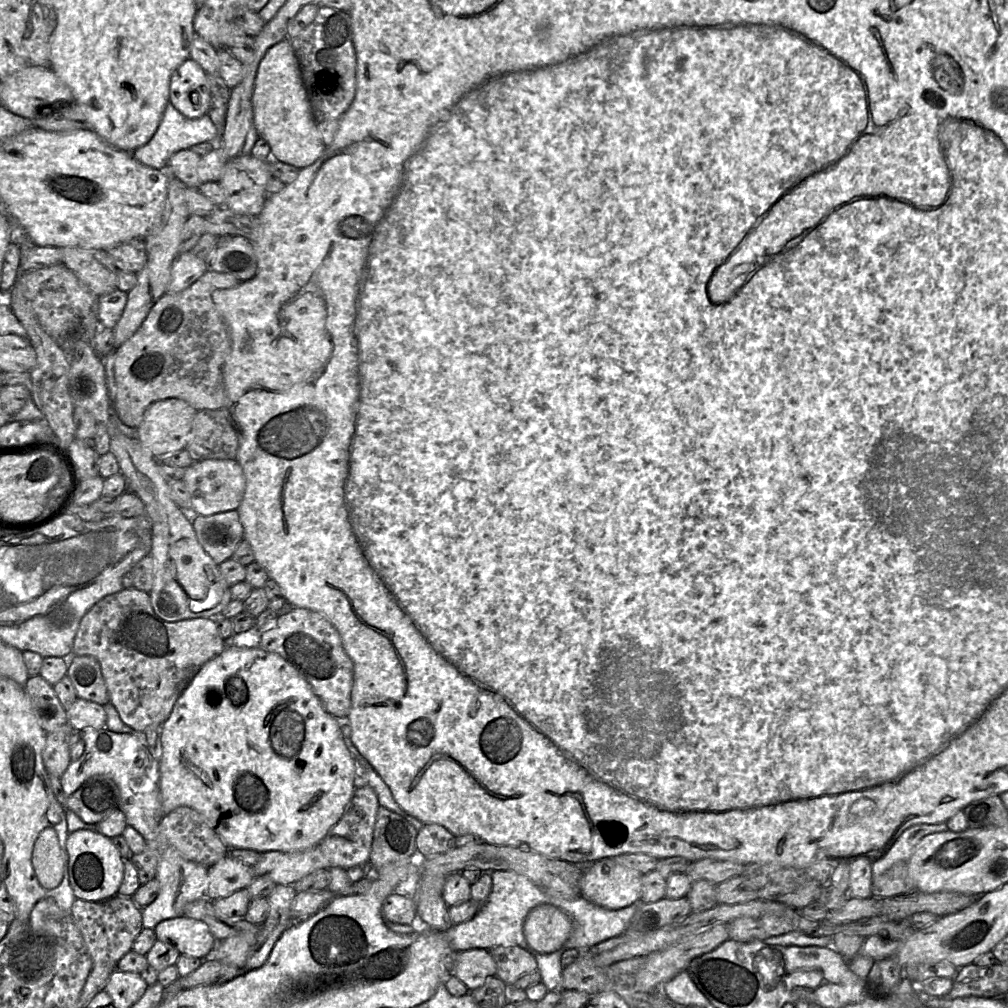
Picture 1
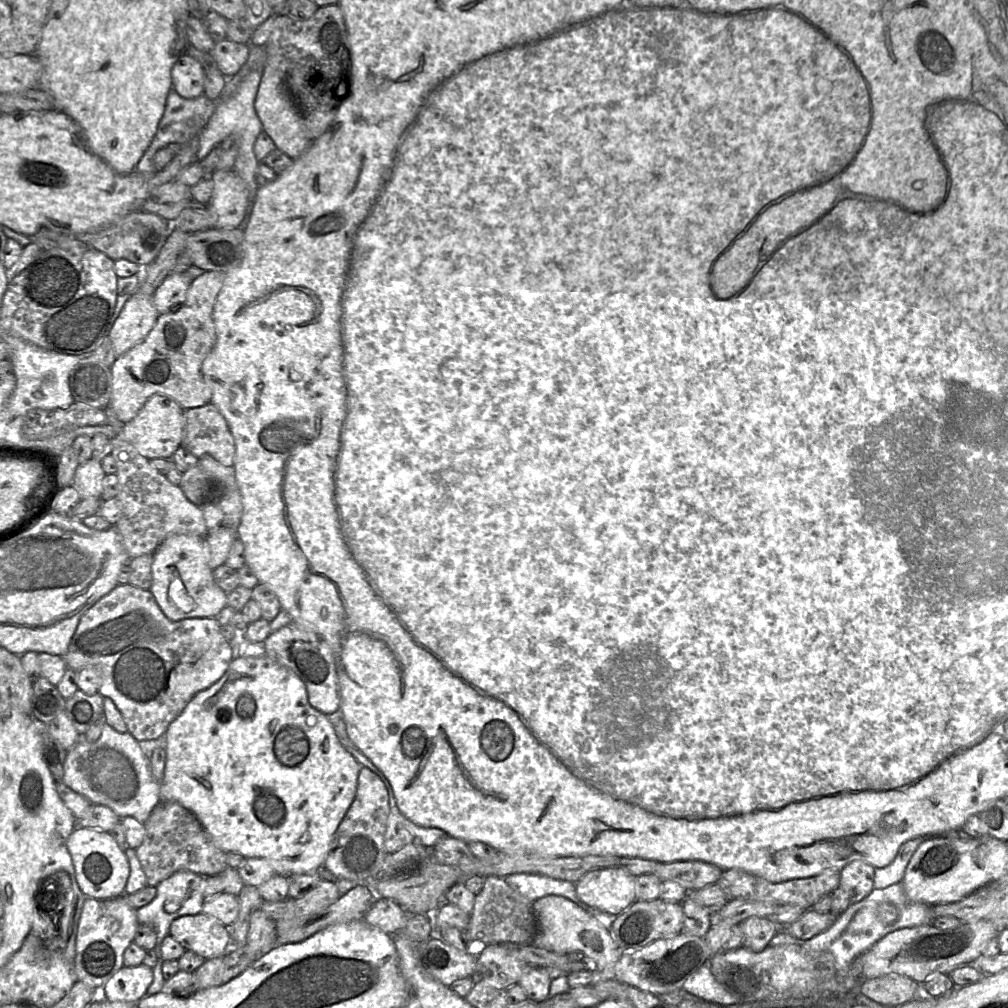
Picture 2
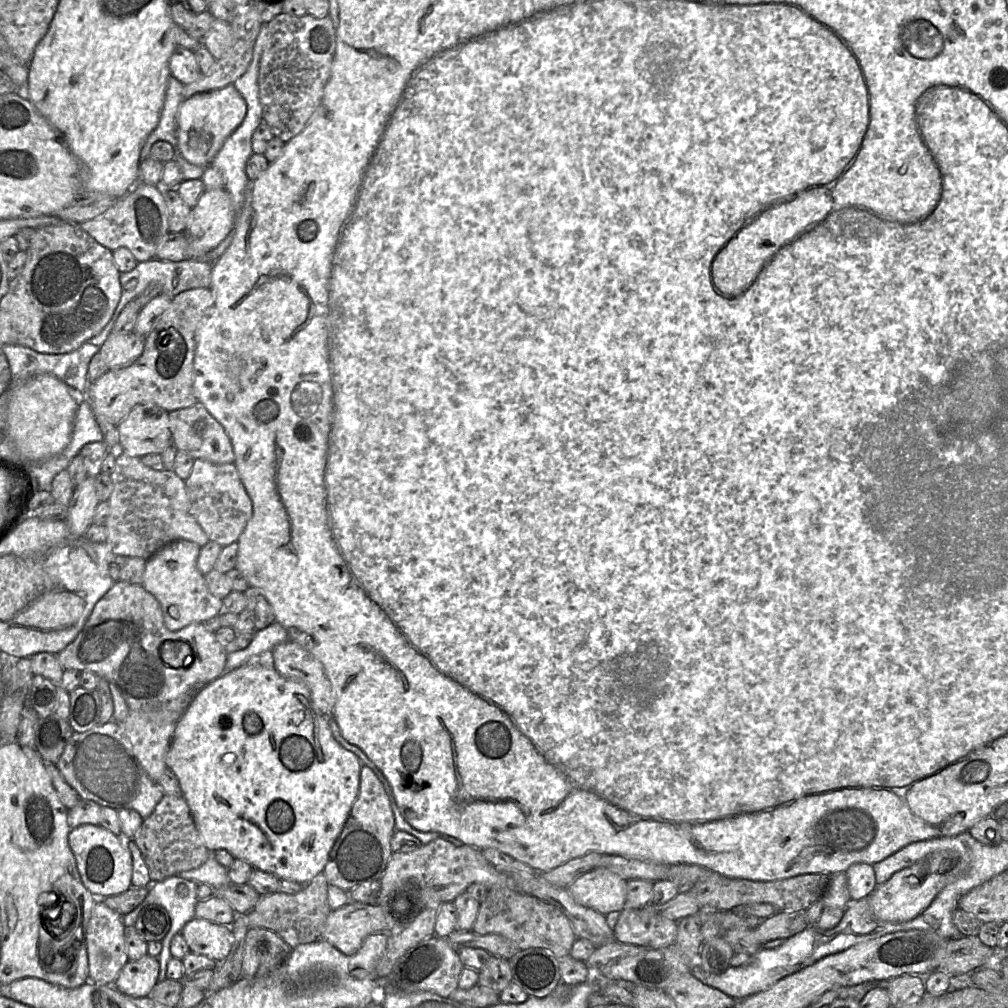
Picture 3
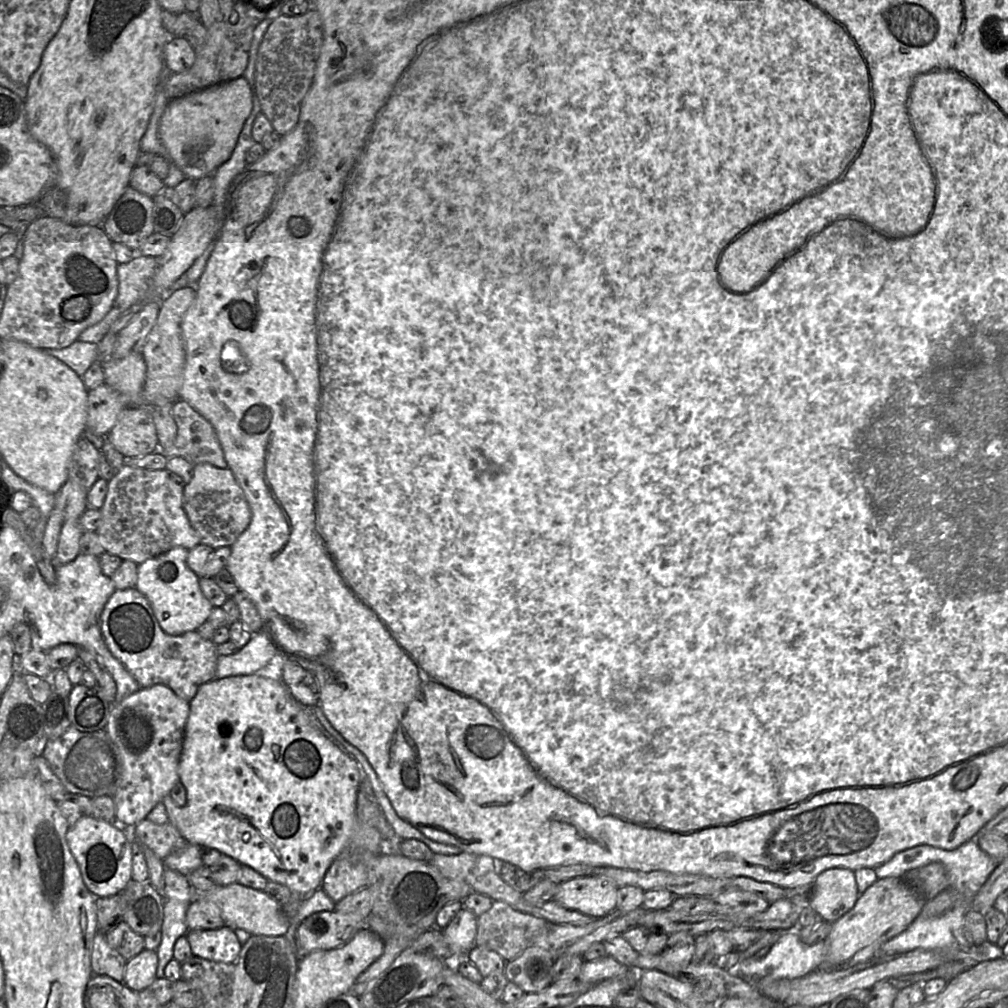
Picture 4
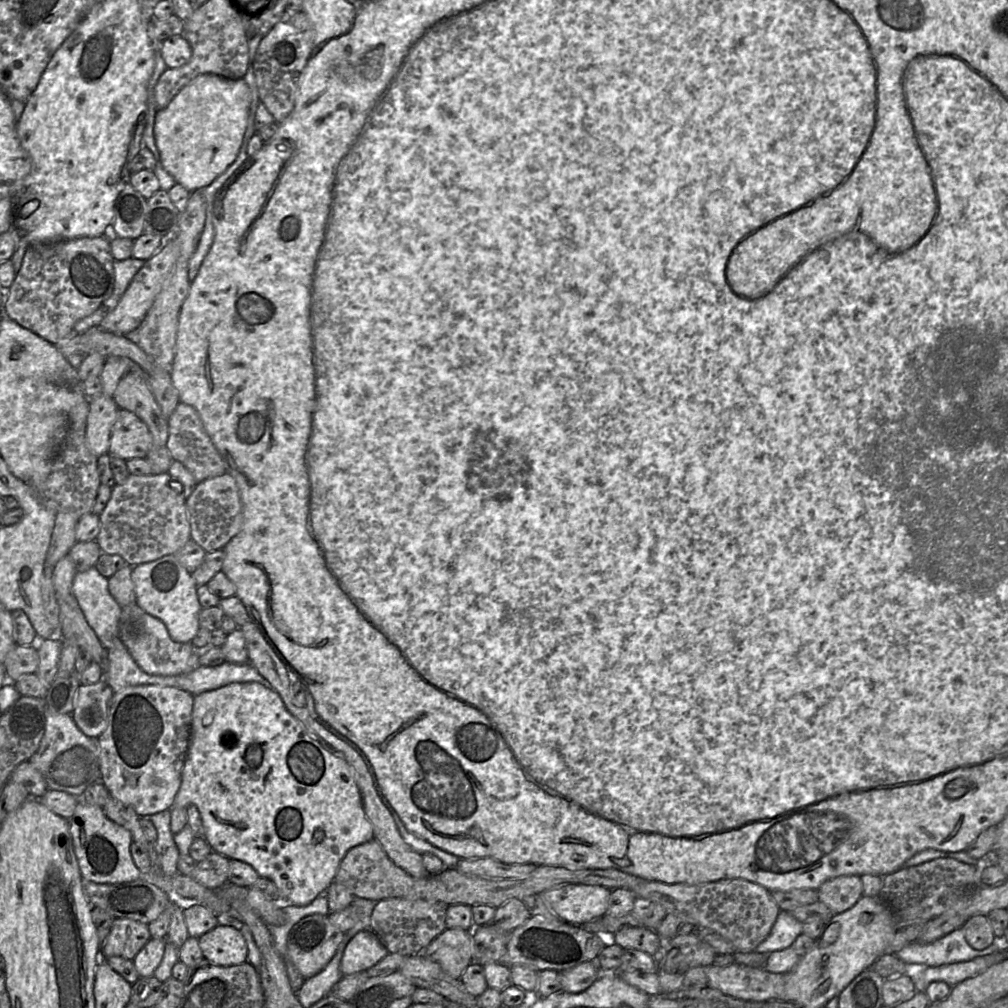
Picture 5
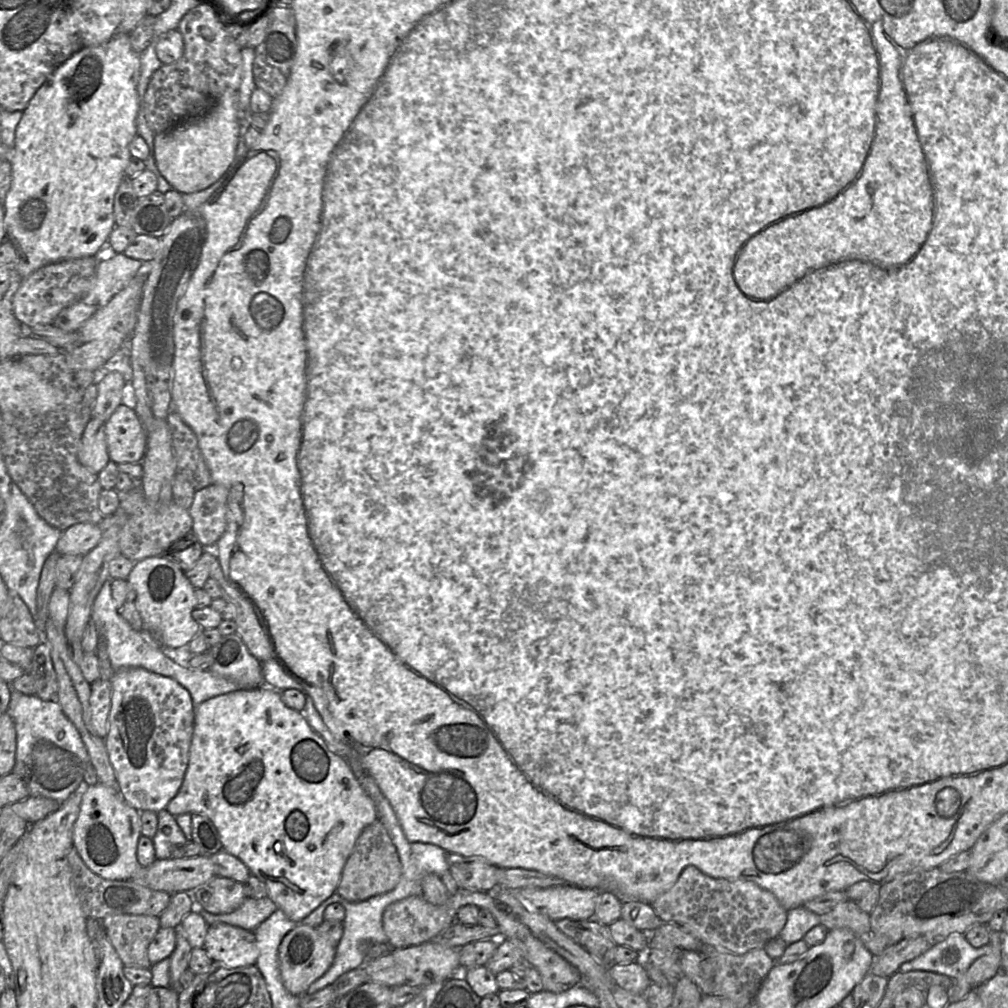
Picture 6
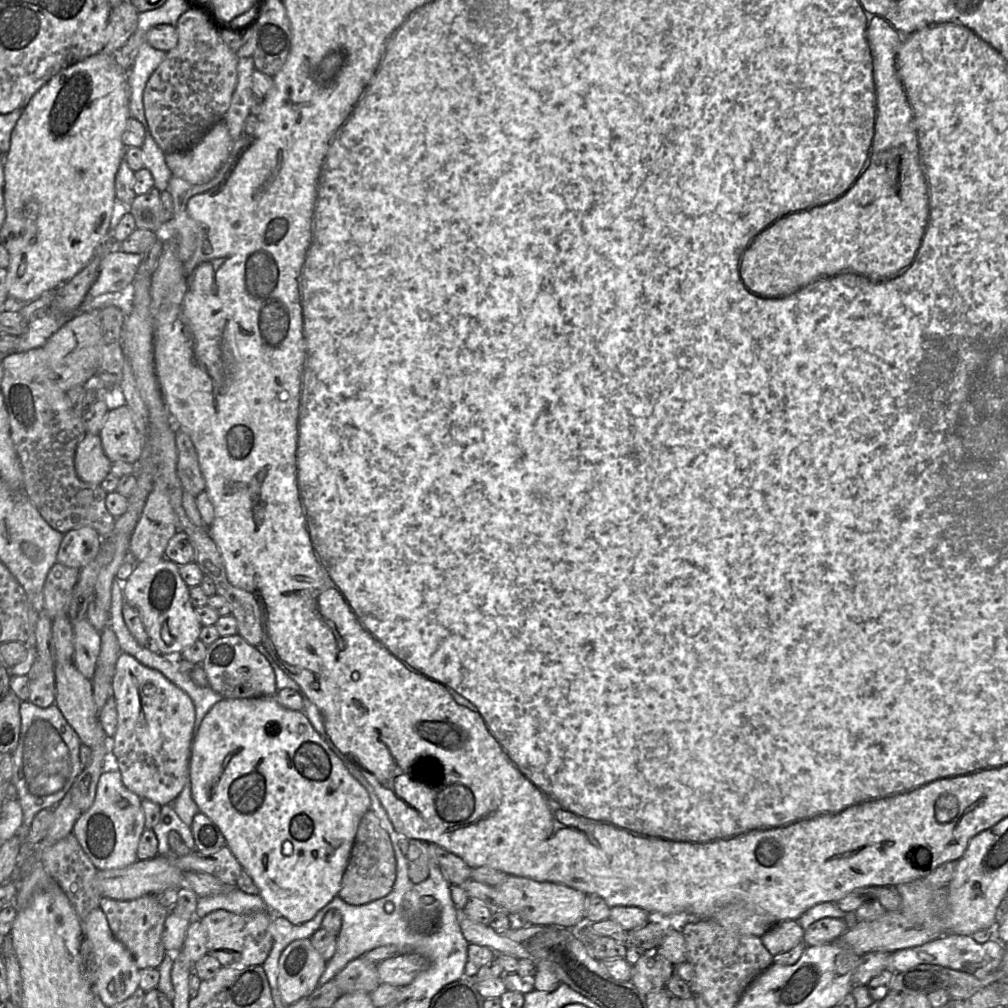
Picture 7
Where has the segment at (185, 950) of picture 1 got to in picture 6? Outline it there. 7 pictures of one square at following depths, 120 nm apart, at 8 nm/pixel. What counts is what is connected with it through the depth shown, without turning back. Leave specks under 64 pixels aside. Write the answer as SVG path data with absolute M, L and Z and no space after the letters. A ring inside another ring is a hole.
M226 923L209 926L204 949L213 961L227 968L255 965L259 956L254 932Z

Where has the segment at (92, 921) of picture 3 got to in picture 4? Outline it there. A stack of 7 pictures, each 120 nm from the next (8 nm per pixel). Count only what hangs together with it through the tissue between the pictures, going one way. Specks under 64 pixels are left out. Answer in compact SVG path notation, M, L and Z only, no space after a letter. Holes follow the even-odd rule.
M98 931L93 939L91 967L93 975L103 975L123 983L127 960L107 942L106 934Z

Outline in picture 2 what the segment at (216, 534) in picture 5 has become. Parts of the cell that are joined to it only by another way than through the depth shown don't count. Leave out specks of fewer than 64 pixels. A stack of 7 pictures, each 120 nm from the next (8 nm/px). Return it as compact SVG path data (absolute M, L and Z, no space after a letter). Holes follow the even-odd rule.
M210 455L200 457L198 465L220 486L214 498L201 507L208 530L221 526L238 529L243 503L234 467L224 466Z

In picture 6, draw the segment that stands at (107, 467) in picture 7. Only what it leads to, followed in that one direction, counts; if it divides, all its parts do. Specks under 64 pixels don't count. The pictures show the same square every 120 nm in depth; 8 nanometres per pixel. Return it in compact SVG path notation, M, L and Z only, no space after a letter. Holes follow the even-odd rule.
M91 417L78 448L79 463L98 474L109 463L104 421Z

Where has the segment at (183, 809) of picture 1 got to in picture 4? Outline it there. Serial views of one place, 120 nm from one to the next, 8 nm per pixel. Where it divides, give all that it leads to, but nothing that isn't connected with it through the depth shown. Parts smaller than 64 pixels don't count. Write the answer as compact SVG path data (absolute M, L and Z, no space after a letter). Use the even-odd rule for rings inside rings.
M143 819L135 825L135 835L139 842L150 848L161 860L189 843L169 821L156 824Z

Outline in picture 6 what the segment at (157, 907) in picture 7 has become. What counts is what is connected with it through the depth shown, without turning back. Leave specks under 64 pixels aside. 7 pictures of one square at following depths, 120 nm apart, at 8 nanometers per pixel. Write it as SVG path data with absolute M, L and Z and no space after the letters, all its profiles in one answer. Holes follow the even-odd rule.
M117 914L101 922L124 965L150 969L147 948L160 928L159 916Z

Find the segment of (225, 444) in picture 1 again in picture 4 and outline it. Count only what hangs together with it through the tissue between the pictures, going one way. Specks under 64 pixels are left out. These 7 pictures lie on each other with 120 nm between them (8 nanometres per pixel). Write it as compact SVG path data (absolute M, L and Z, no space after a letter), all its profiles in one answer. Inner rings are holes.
M181 399L173 403L172 415L177 426L177 433L173 445L169 449L161 449L167 458L183 457L192 465L209 463L217 468L225 469L228 467L217 434L208 420L188 402Z

